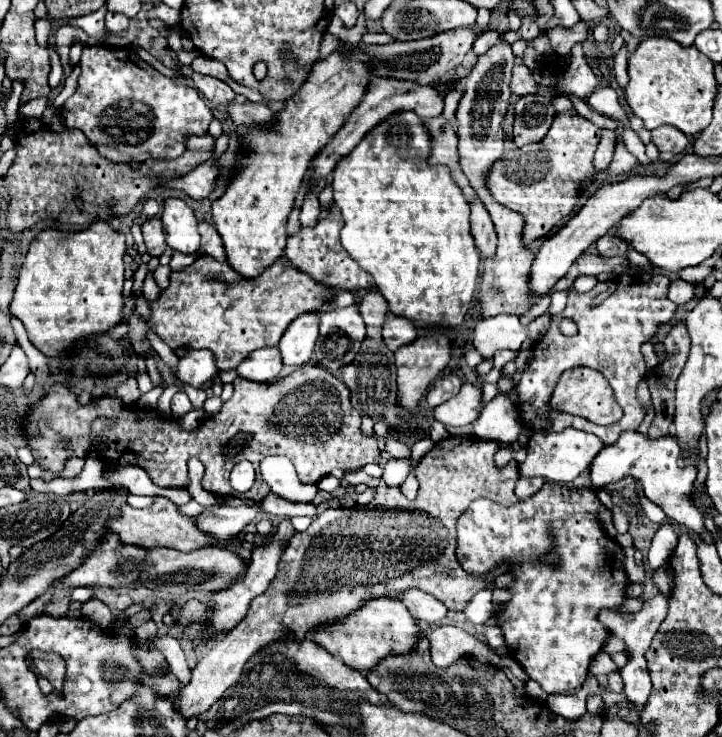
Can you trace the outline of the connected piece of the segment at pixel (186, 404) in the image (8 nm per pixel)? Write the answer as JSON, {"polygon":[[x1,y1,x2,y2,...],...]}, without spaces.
{"polygon":[[179,391,173,395,173,401,171,401,171,411,173,411,173,417,181,417,185,413,189,413,193,409,189,397,185,391]]}

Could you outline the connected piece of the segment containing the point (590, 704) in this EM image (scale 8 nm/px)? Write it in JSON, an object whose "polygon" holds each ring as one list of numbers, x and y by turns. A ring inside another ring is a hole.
{"polygon":[[591,694,587,697,587,712,591,715,598,715,604,708,604,703,601,695]]}

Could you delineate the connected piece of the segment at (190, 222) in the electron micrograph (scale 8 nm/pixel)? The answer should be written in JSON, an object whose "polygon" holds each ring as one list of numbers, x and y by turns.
{"polygon":[[169,197,163,203,163,231,167,237,167,245,181,253,197,253,199,249,199,233,197,233,197,217,185,201,177,197]]}

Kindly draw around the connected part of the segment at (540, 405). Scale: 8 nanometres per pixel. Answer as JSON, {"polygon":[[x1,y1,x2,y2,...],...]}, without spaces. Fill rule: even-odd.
{"polygon":[[653,275,649,281,633,281,629,285,619,285,613,293,609,293,609,297,601,305,593,305,593,299,599,295,599,283,595,289,591,289,589,293,583,293,583,295,569,291,567,307,563,309,563,313,553,317,551,329,547,331,547,335,533,345,533,361,531,361,529,369,521,375,521,381,517,385,521,421,527,425,531,421,537,421,537,425,539,425,539,417,549,415,547,403,550,401,559,375,569,367,585,365,585,367,597,369,605,375,605,379,613,387,615,401,623,409,623,417,617,423,603,427,603,425,595,425,589,419,583,419,579,415,571,415,571,413,555,415,553,413,553,415,549,415,551,423,553,423,553,431,563,431,565,427,573,427,573,429,595,433,605,445,611,445,617,441,621,431,637,429,643,421,645,411,637,403,635,387,637,387,639,379,647,373,639,345,643,341,647,341,651,335,655,335,657,325,661,321,671,321,675,317,677,305,667,299,669,283,671,283,669,277],[561,317,569,317,577,325,579,333,571,335,571,337,563,335,559,331]]}

